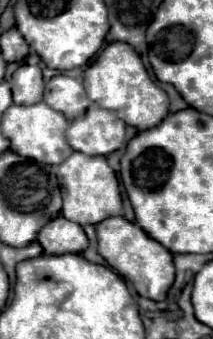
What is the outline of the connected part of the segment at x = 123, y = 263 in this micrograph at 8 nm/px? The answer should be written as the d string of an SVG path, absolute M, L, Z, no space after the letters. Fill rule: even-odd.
M124 217L104 219L104 223L96 225L96 235L98 235L98 253L116 273L120 273L126 281L134 285L140 297L154 301L166 299L166 293L174 283L172 253L166 247L156 243L156 239L152 239L140 225L130 223Z

